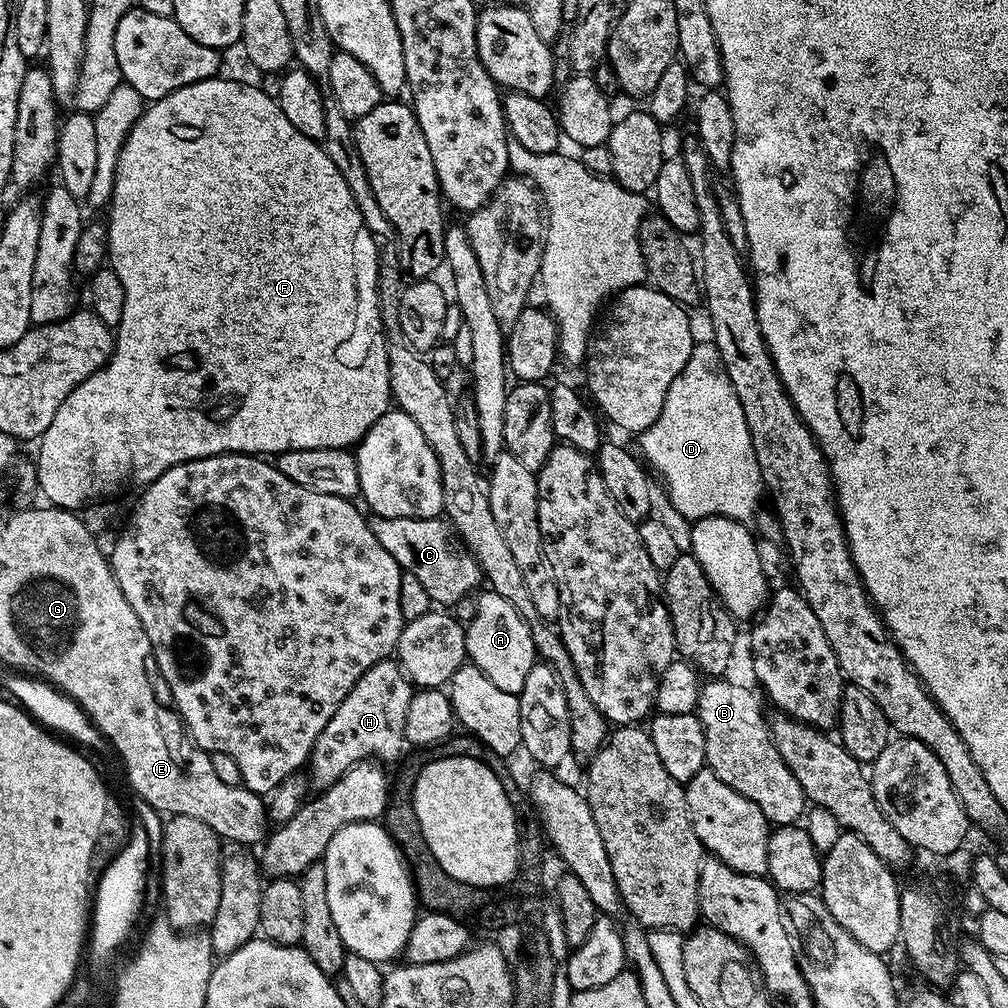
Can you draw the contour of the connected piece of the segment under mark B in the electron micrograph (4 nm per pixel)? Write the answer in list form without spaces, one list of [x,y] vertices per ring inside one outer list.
[[[728,678],[709,679],[701,687],[694,715],[700,719],[706,738],[707,767],[718,774],[726,786],[738,790],[742,798],[750,798],[750,802],[762,810],[769,825],[796,824],[805,815],[806,797],[802,786],[779,756],[769,721],[764,721],[764,712],[750,689],[731,684]]]

